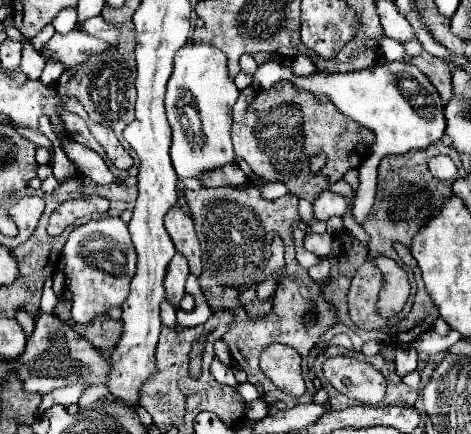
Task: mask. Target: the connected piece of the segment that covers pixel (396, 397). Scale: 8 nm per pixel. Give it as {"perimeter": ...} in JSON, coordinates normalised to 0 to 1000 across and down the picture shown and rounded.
{"perimeter":[[[732,811],[732,816],[754,820],[758,829],[783,834],[788,843],[796,843],[796,848],[809,853],[809,862],[813,862],[817,876],[822,876],[822,912],[817,912],[813,931],[868,940],[868,935],[877,935],[877,931],[885,926],[890,903],[877,899],[877,894],[868,894],[868,889],[860,889],[860,885],[851,880],[851,871],[847,871],[847,862],[843,862],[843,853],[839,853],[839,834],[834,834],[834,829],[813,825],[813,816],[796,816],[796,820],[783,820],[783,825],[771,820],[771,816],[762,816],[762,811]]]}

